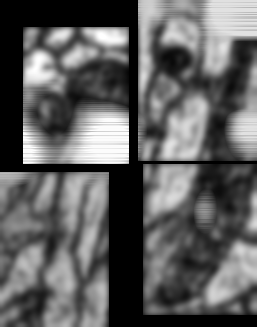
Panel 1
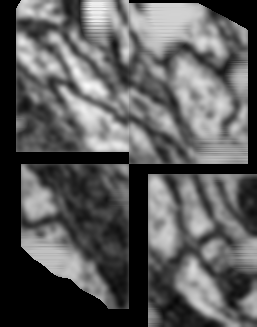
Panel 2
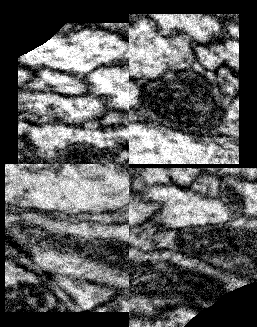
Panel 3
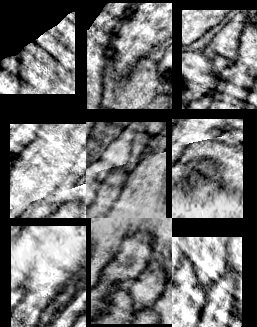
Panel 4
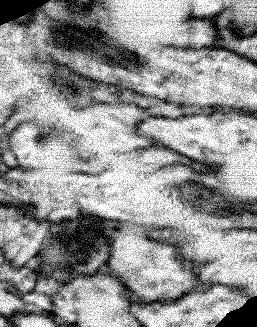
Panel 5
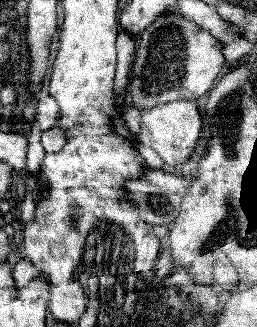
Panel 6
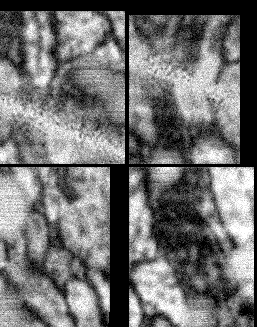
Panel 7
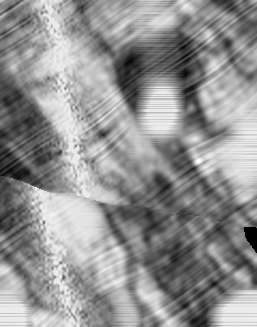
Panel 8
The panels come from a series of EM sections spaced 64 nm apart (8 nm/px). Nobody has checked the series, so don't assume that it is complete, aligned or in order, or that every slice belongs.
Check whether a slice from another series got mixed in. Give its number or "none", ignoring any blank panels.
6

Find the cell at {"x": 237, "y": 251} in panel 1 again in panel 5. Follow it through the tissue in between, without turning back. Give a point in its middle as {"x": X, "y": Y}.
{"x": 187, "y": 33}

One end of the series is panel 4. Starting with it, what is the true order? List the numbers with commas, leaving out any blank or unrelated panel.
4, 5, 3, 8, 2, 7, 1

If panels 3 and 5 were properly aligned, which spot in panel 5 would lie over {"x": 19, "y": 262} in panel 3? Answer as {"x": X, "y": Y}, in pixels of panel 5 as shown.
{"x": 252, "y": 59}

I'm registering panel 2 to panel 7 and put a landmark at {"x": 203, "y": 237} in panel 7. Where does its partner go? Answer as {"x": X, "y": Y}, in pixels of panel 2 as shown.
{"x": 97, "y": 186}

